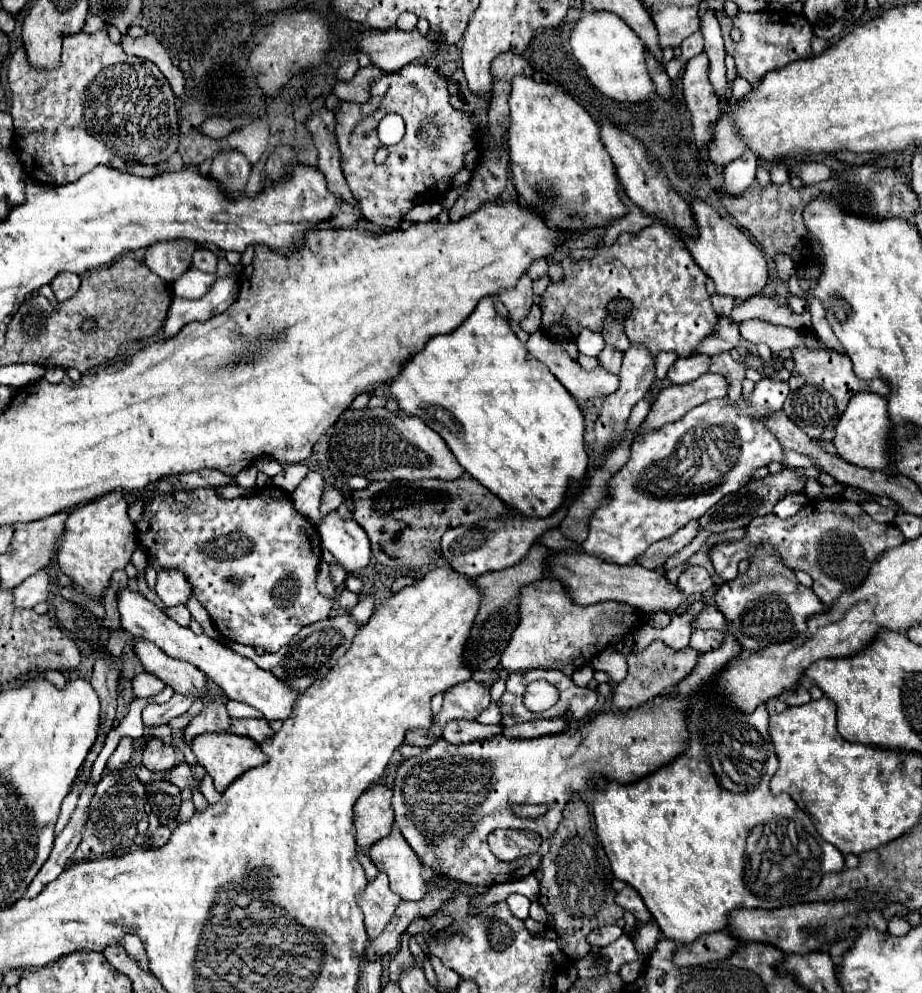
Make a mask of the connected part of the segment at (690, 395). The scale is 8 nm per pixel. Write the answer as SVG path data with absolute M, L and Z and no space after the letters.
M705 373L699 379L683 385L669 385L659 389L655 401L651 403L649 415L633 431L633 439L643 433L657 431L667 423L675 423L693 407L707 403L709 399L725 399L729 391L729 381L717 373Z

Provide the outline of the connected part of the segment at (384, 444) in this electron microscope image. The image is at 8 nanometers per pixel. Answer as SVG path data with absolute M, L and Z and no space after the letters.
M383 407L343 411L337 423L327 431L327 455L343 475L363 475L371 481L385 479L443 479L455 481L465 475L457 457L451 455L443 439L421 419L401 411L389 413Z

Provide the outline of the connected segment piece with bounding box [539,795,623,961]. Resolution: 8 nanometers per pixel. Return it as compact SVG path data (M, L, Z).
M577 795L565 805L563 821L549 839L549 845L549 853L541 859L543 879L539 903L549 913L547 925L555 929L561 951L565 951L565 955L577 961L579 957L585 957L591 949L585 941L589 931L603 925L611 925L621 919L623 907L615 903L615 891L611 887L613 873L603 847L593 835L589 807Z

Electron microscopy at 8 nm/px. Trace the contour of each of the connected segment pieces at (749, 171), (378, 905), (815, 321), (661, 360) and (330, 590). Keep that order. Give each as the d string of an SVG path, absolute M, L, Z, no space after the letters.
M747 151L743 157L735 159L723 169L725 191L733 197L743 195L755 183L755 171L757 171L757 157Z
M377 873L373 881L367 883L365 891L357 895L357 903L365 915L365 929L369 939L375 939L391 921L401 897L397 897L387 883L385 873Z
M809 299L809 303L811 303L811 305L809 305L811 325L813 325L815 333L817 333L829 347L833 347L833 349L843 349L841 343L837 341L837 337L833 335L833 331L831 331L831 327L829 327L827 319L825 319L825 309L823 309L823 305L821 305L817 299Z
M661 351L661 353L657 355L657 379L665 379L665 371L673 365L673 361L675 361L677 357L679 357L679 355L673 355L671 351L669 351L669 353Z
M323 561L321 567L319 567L319 575L317 575L317 589L329 597L329 599L335 599L335 593L337 593L337 587L329 575L329 565Z

